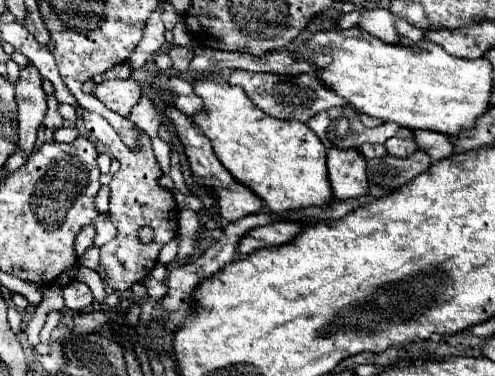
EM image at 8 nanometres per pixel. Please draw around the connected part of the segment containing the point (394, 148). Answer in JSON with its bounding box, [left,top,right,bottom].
[385,127,417,157]

